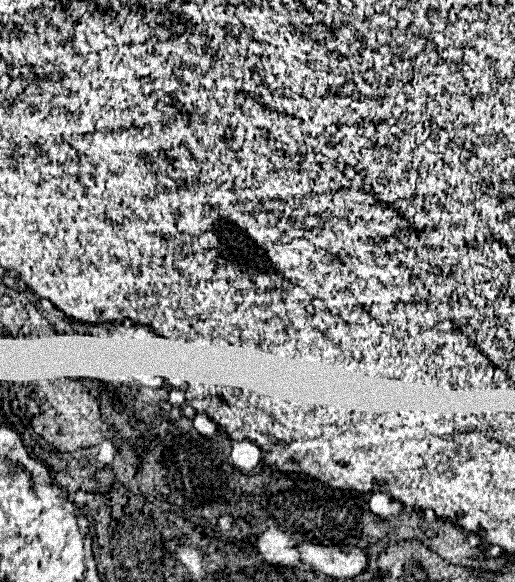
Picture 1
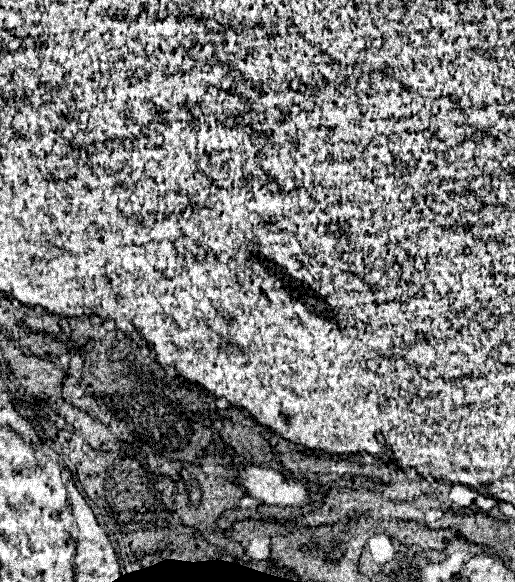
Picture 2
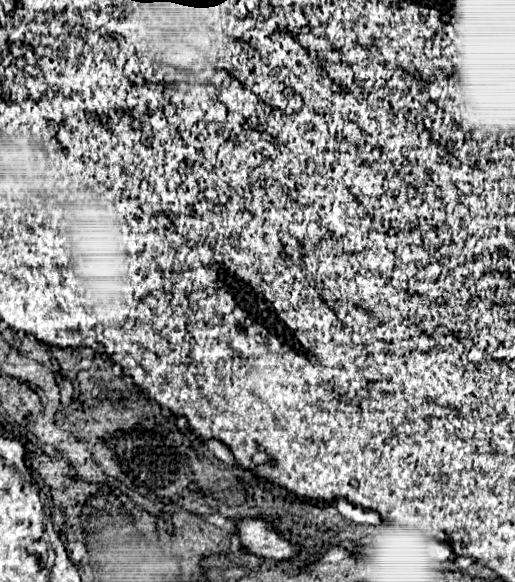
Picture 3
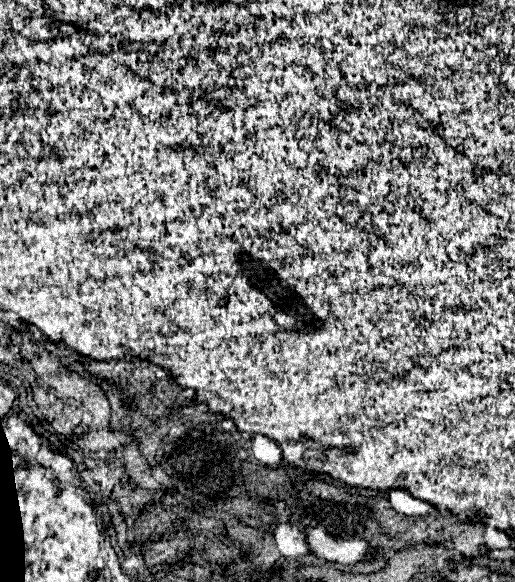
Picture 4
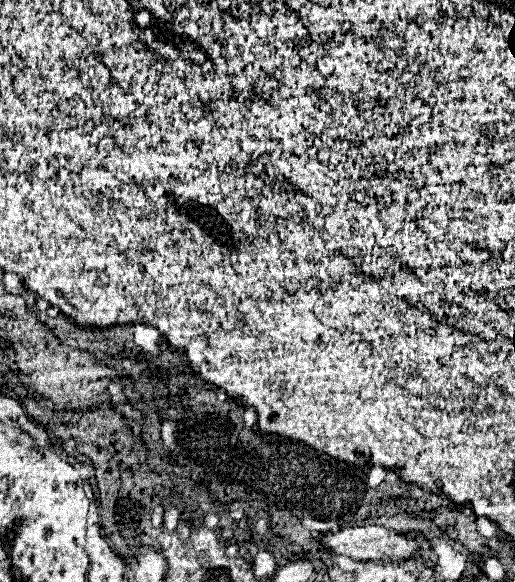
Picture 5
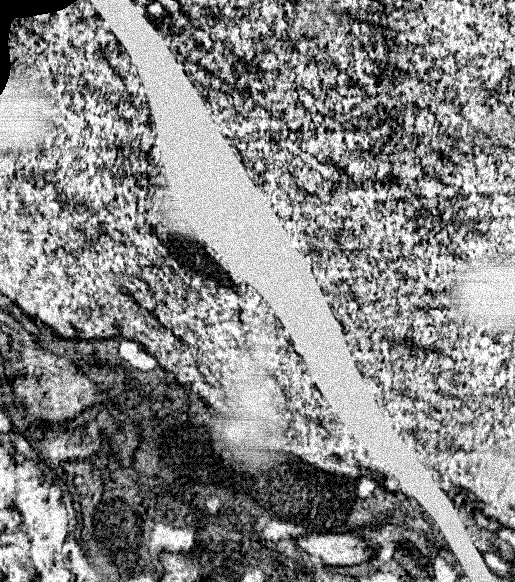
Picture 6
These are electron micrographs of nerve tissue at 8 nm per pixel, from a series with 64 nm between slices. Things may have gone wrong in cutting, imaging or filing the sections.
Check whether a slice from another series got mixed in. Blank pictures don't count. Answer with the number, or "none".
none

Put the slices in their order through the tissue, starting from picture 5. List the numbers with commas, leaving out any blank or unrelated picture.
5, 6, 1, 4, 3, 2

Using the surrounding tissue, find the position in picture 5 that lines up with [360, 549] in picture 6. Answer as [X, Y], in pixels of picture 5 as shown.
[368, 544]

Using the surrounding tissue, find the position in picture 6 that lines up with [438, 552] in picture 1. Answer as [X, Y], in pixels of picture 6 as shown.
[427, 544]

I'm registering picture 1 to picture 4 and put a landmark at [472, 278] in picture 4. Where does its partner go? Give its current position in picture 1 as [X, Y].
[461, 254]

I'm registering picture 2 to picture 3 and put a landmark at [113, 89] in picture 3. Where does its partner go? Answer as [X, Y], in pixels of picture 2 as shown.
[107, 54]

